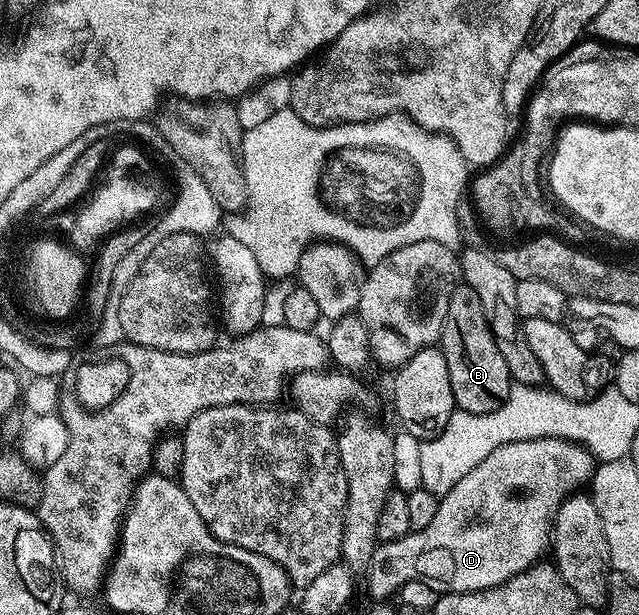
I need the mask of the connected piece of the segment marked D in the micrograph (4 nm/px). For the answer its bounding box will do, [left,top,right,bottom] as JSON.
[366,437,594,599]

